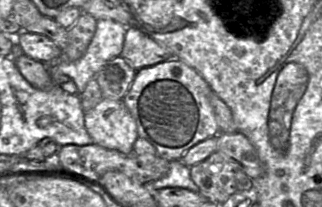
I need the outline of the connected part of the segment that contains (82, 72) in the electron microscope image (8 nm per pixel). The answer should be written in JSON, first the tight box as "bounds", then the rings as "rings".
{"bounds":[49,19,127,93],"rings":[[[99,19],[95,34],[85,54],[74,62],[54,62],[49,68],[51,72],[58,72],[71,78],[79,93],[85,90],[88,82],[95,77],[98,71],[110,60],[121,56],[127,27],[111,19]]]}

